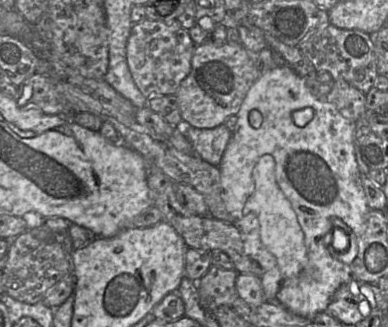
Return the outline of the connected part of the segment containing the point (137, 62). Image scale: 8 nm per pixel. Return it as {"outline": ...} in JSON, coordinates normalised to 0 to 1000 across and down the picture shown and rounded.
{"outline":[[[371,58],[343,73],[325,138],[325,187],[340,242],[366,291],[376,303],[448,291],[492,217],[503,144],[485,92],[469,86],[456,61],[412,67]]]}

